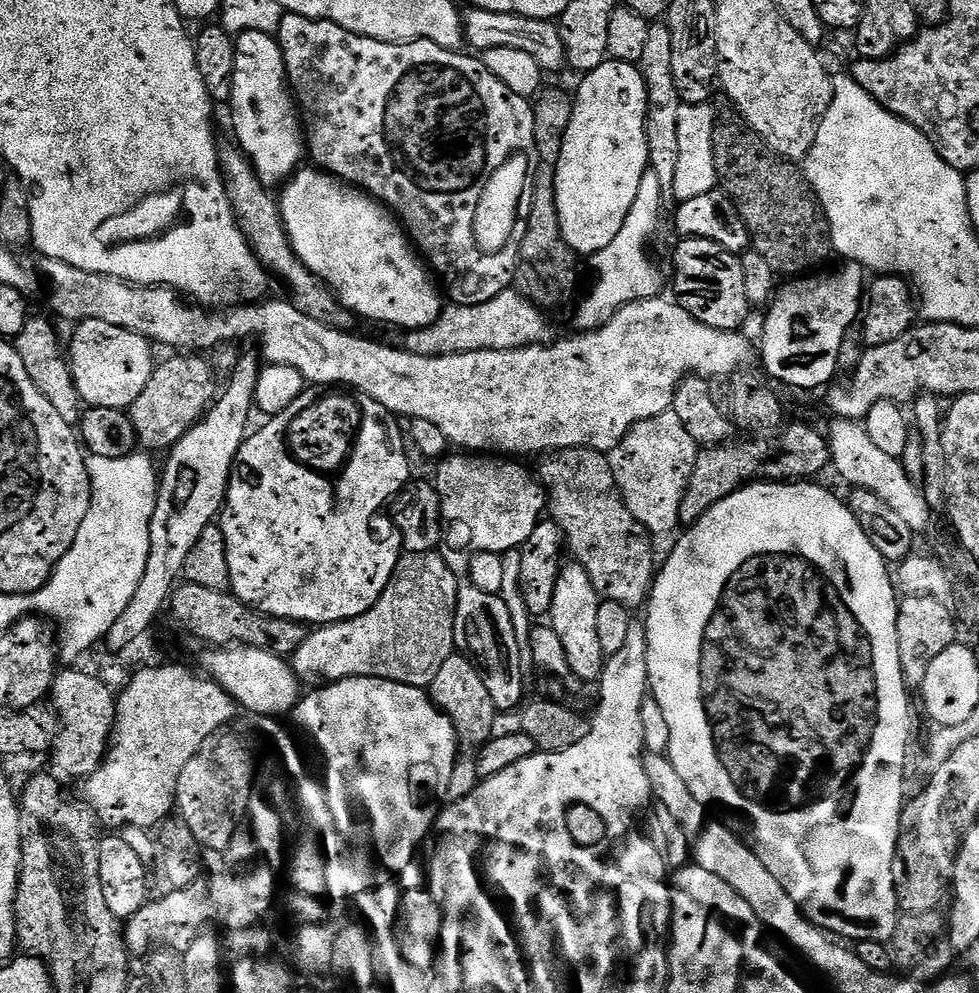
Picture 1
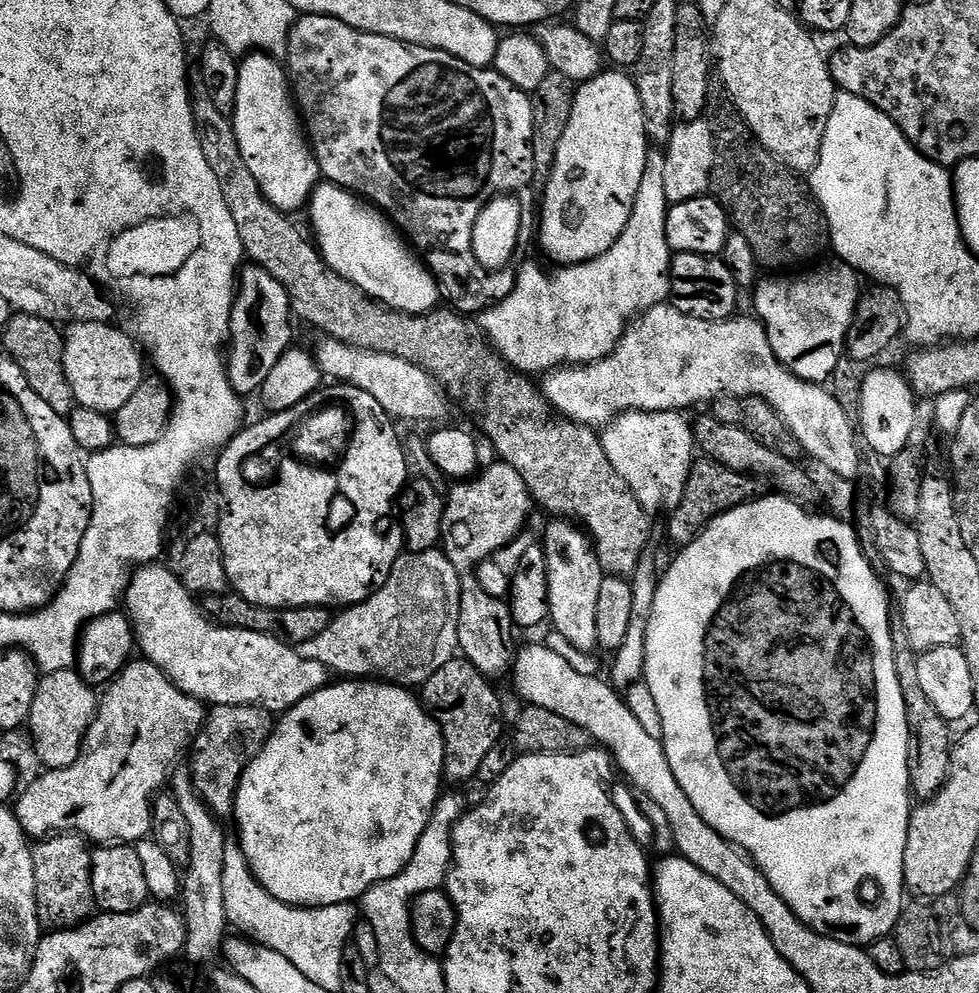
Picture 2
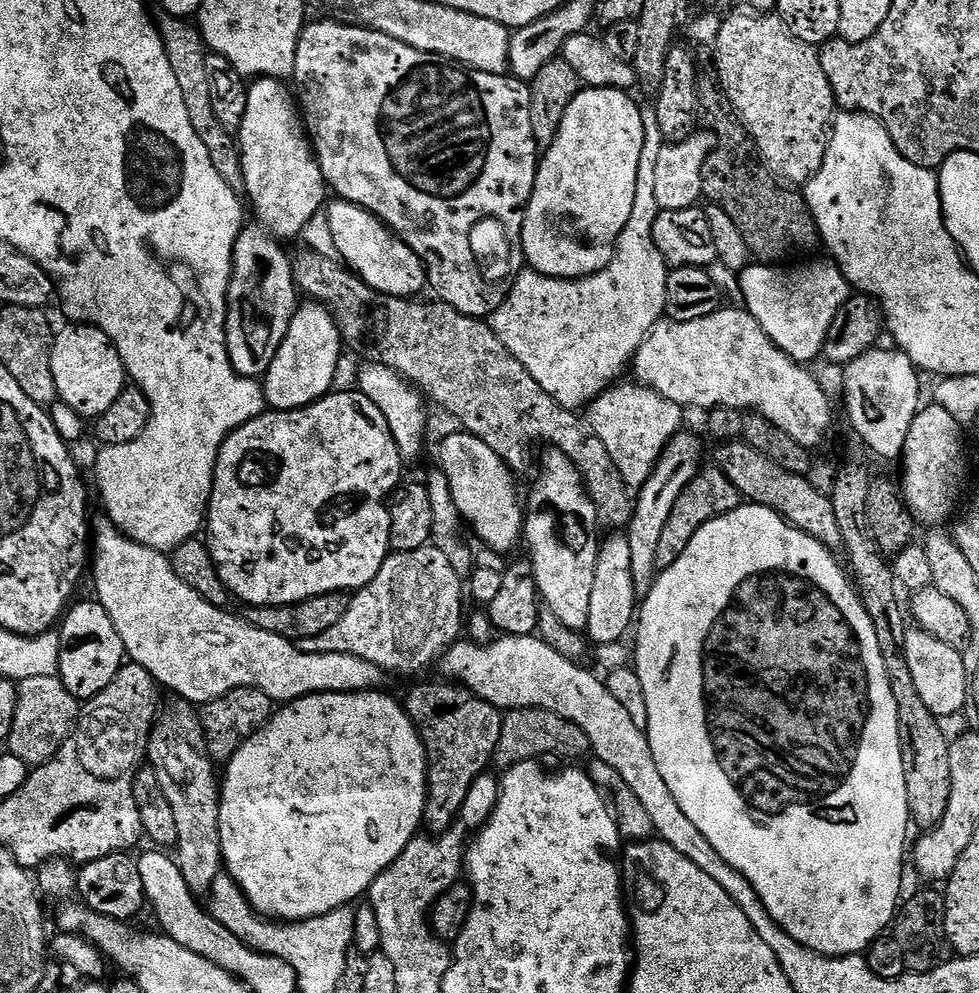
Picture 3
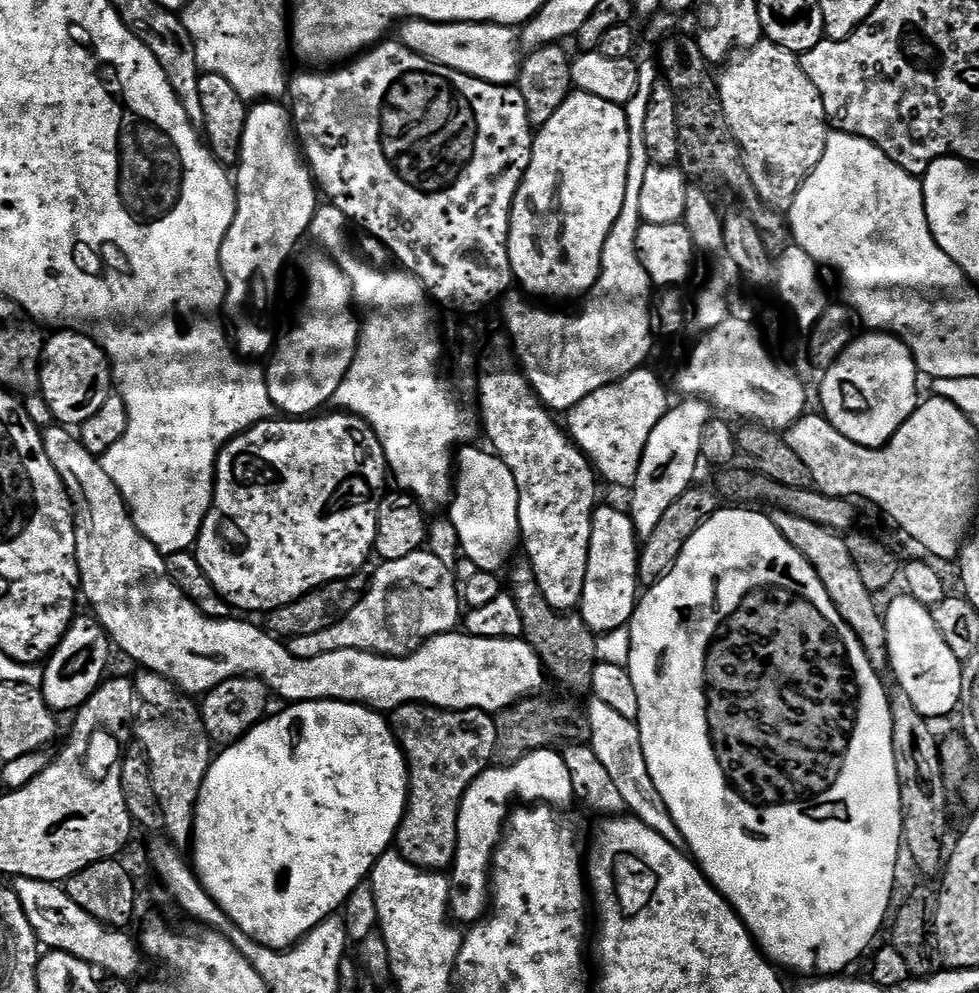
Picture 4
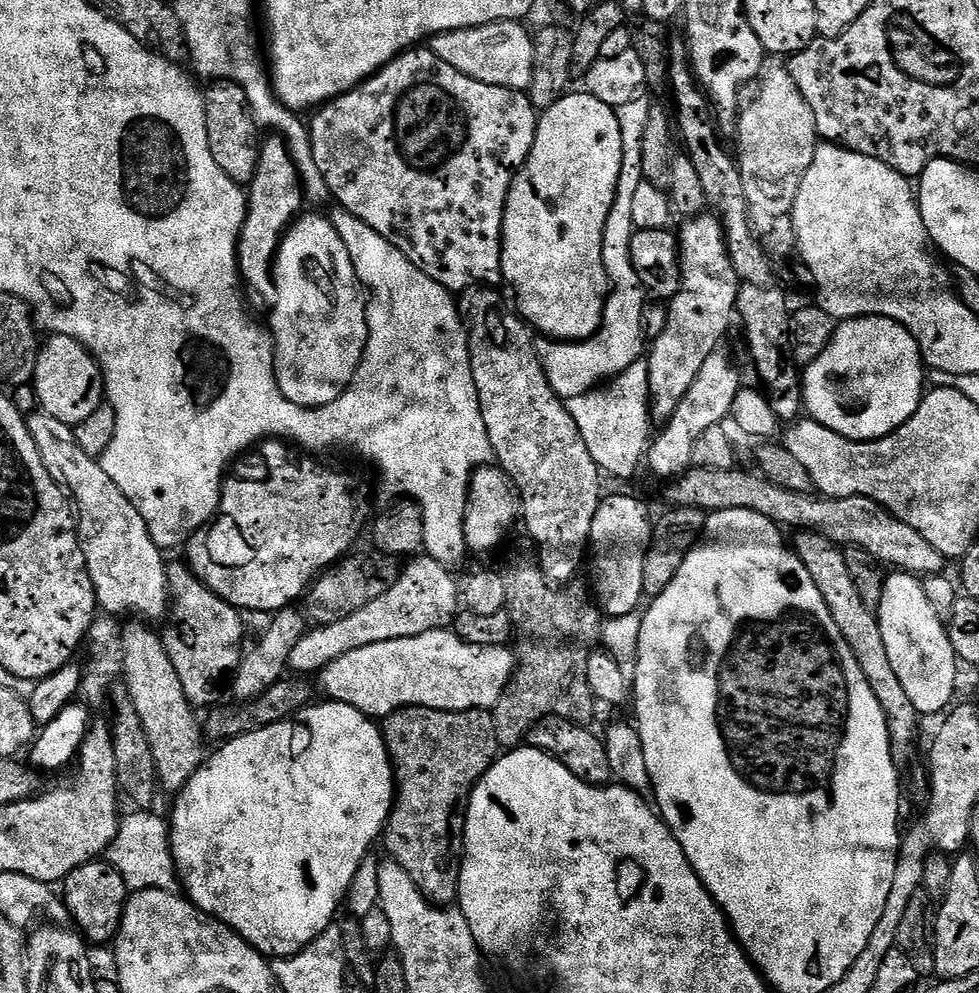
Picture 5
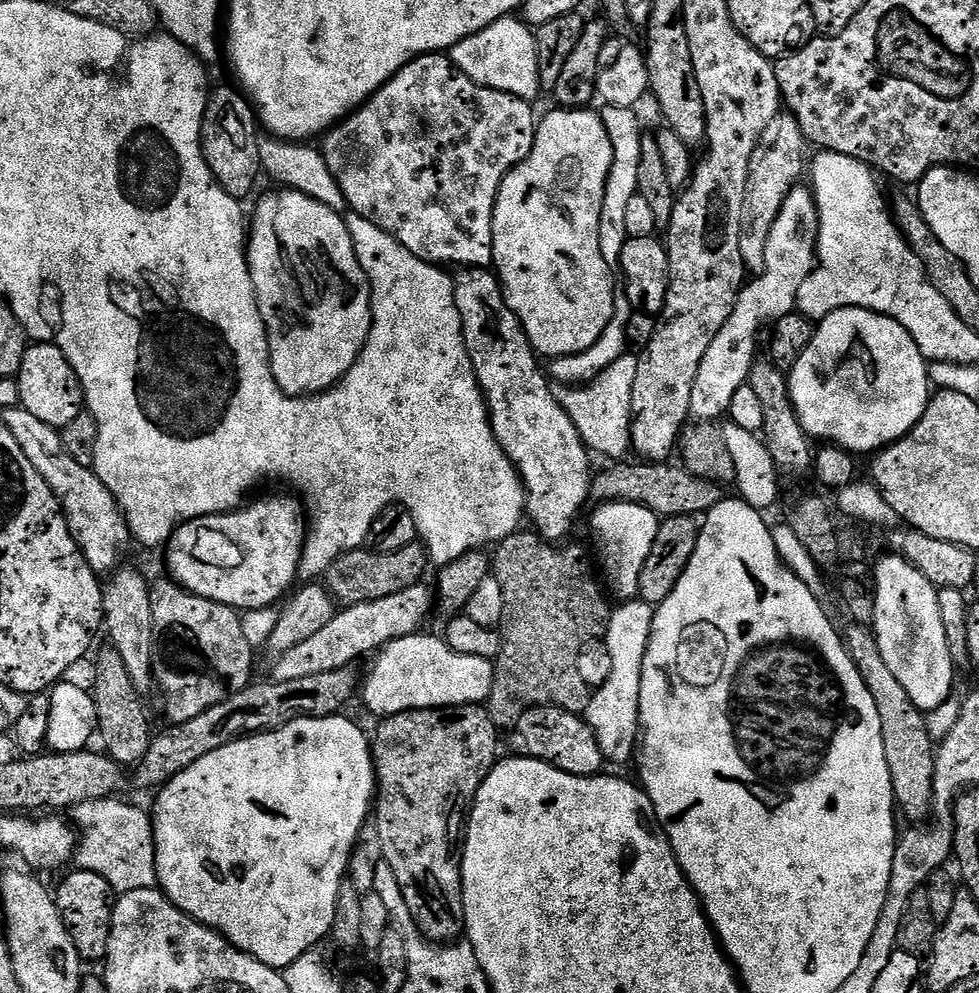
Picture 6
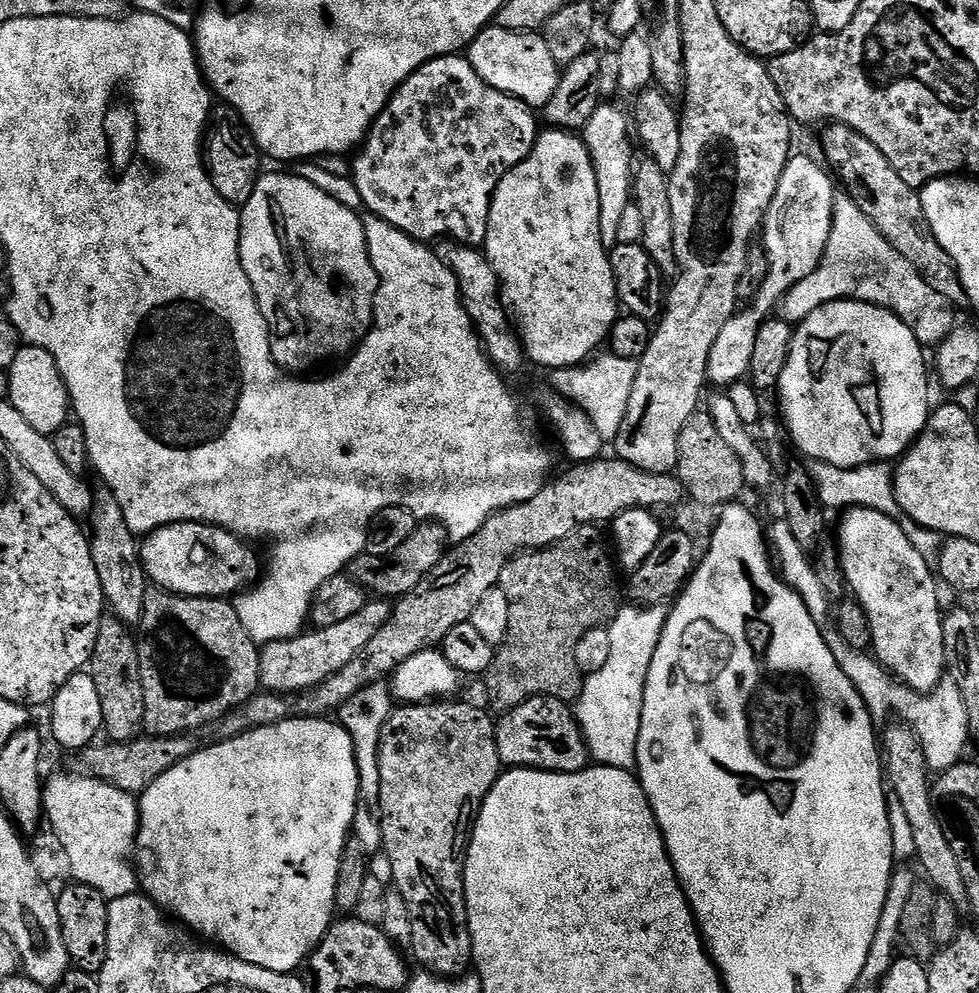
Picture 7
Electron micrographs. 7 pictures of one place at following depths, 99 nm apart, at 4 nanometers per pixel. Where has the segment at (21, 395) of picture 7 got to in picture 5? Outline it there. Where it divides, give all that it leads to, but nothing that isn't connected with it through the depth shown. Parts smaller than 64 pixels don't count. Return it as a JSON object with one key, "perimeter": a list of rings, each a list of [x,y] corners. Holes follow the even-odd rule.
{"perimeter":[[[49,335],[47,339],[45,344],[43,341],[39,345],[30,381],[36,389],[39,411],[50,414],[50,418],[58,418],[58,422],[73,426],[86,422],[86,418],[90,418],[90,414],[94,414],[94,410],[98,410],[106,400],[104,374],[100,371],[100,364],[74,338]]]}

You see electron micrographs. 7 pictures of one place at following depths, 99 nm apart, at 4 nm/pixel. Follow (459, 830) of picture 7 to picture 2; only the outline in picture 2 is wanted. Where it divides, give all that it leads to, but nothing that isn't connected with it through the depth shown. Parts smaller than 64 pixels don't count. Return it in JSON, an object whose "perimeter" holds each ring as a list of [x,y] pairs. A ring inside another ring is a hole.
{"perimeter":[[[457,658],[446,662],[442,670],[430,674],[430,678],[419,689],[418,696],[431,716],[436,719],[436,725],[442,730],[444,739],[444,780],[452,786],[464,786],[467,780],[472,780],[480,772],[480,767],[488,760],[488,755],[496,748],[500,735],[504,732],[506,721],[500,714],[500,692],[492,689],[493,681],[483,676],[469,660]]]}

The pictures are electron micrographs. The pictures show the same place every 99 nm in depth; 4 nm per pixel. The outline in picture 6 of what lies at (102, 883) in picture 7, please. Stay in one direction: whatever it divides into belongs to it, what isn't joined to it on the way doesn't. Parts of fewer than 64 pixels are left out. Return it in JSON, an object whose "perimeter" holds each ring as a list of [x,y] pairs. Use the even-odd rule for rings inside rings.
{"perimeter":[[[109,797],[75,805],[70,816],[77,827],[88,826],[79,837],[74,857],[79,869],[101,874],[119,895],[157,885],[156,840],[148,810],[122,802],[117,797]]]}

